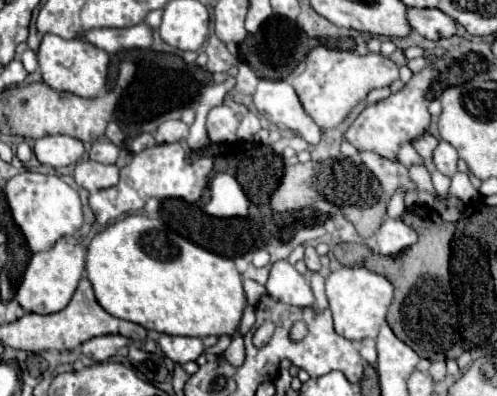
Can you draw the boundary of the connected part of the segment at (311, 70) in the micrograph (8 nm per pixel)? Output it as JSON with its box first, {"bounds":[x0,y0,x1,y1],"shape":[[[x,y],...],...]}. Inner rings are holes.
{"bounds":[292,45,398,129],"shape":[[[318,45],[306,55],[306,69],[292,79],[292,85],[302,101],[302,107],[320,125],[320,129],[334,129],[360,101],[366,99],[368,91],[388,87],[396,79],[398,65],[380,53],[358,55],[354,51],[340,51]]]}

